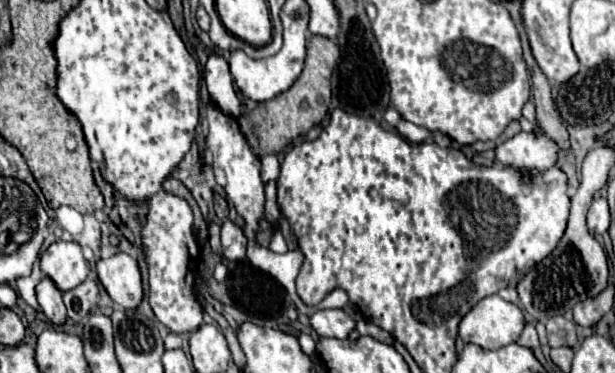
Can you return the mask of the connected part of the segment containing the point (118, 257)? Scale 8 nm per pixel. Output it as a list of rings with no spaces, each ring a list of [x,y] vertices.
[[[118,252],[112,258],[102,258],[96,264],[96,272],[102,286],[118,306],[124,310],[136,310],[140,306],[144,296],[142,276],[138,262],[132,256]]]

